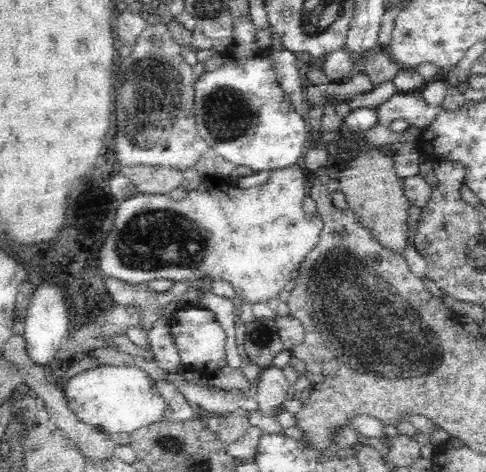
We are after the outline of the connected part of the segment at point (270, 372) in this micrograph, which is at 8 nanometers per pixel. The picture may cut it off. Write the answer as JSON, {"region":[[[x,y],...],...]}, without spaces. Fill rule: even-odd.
{"region":[[[269,364],[261,370],[256,378],[258,383],[257,398],[259,409],[265,416],[273,416],[275,410],[282,405],[290,387],[282,369]]]}

